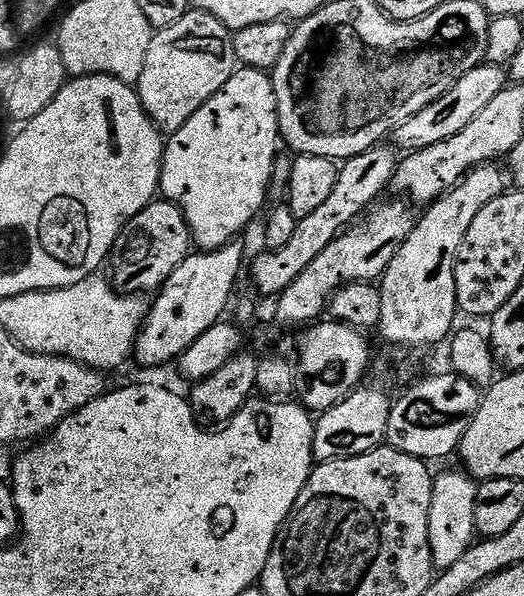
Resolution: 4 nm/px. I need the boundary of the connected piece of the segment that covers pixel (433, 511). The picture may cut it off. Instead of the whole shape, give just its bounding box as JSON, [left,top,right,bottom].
[428,470,479,571]

